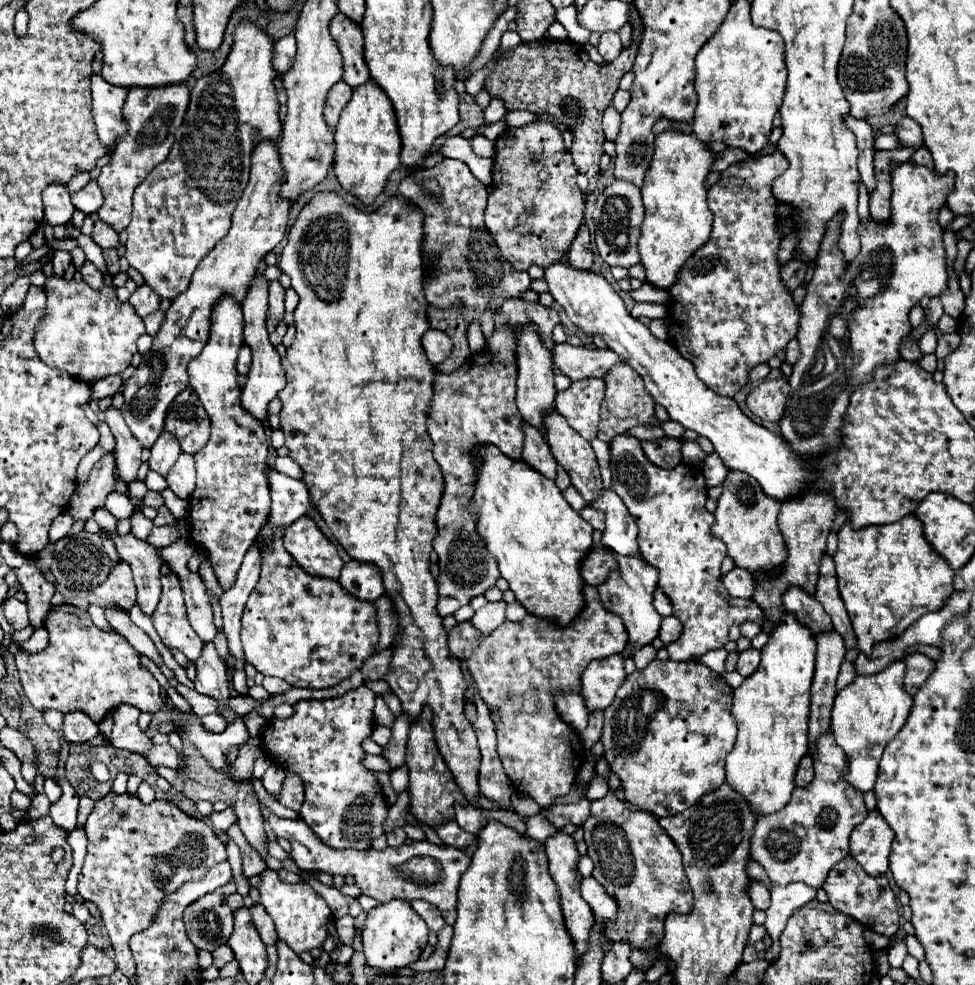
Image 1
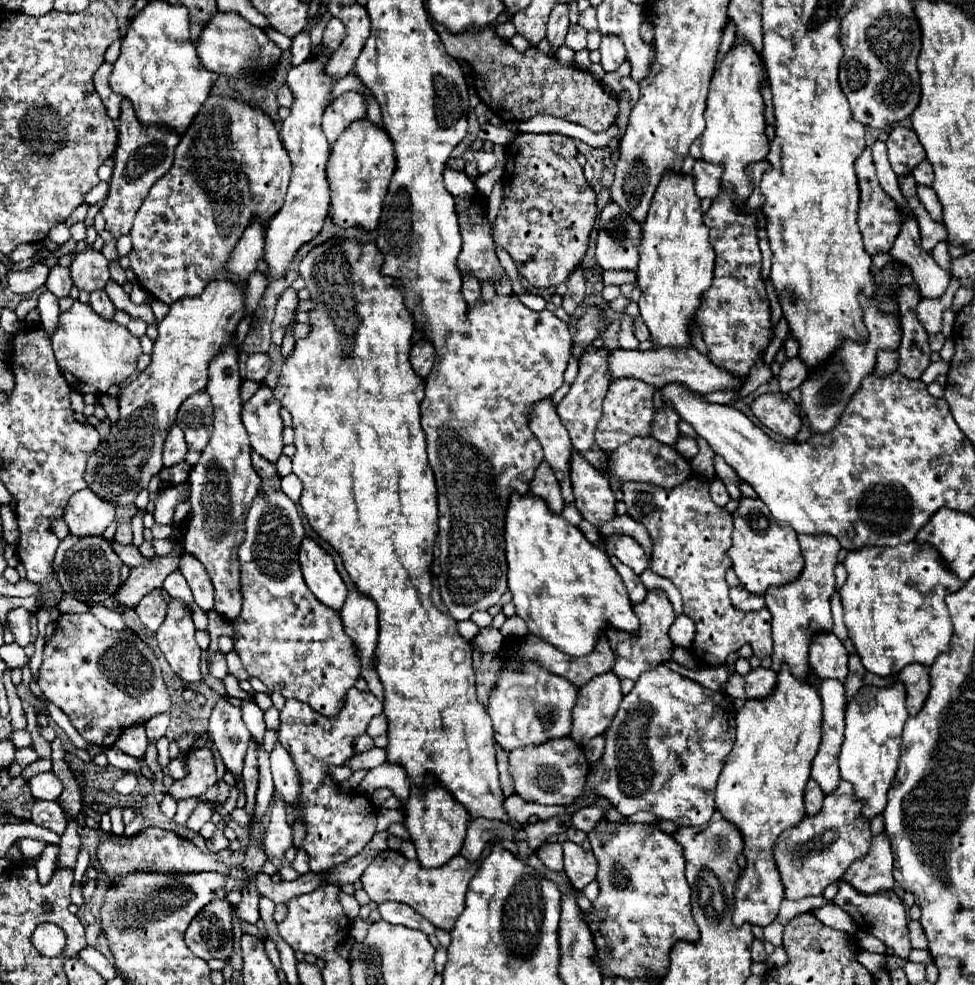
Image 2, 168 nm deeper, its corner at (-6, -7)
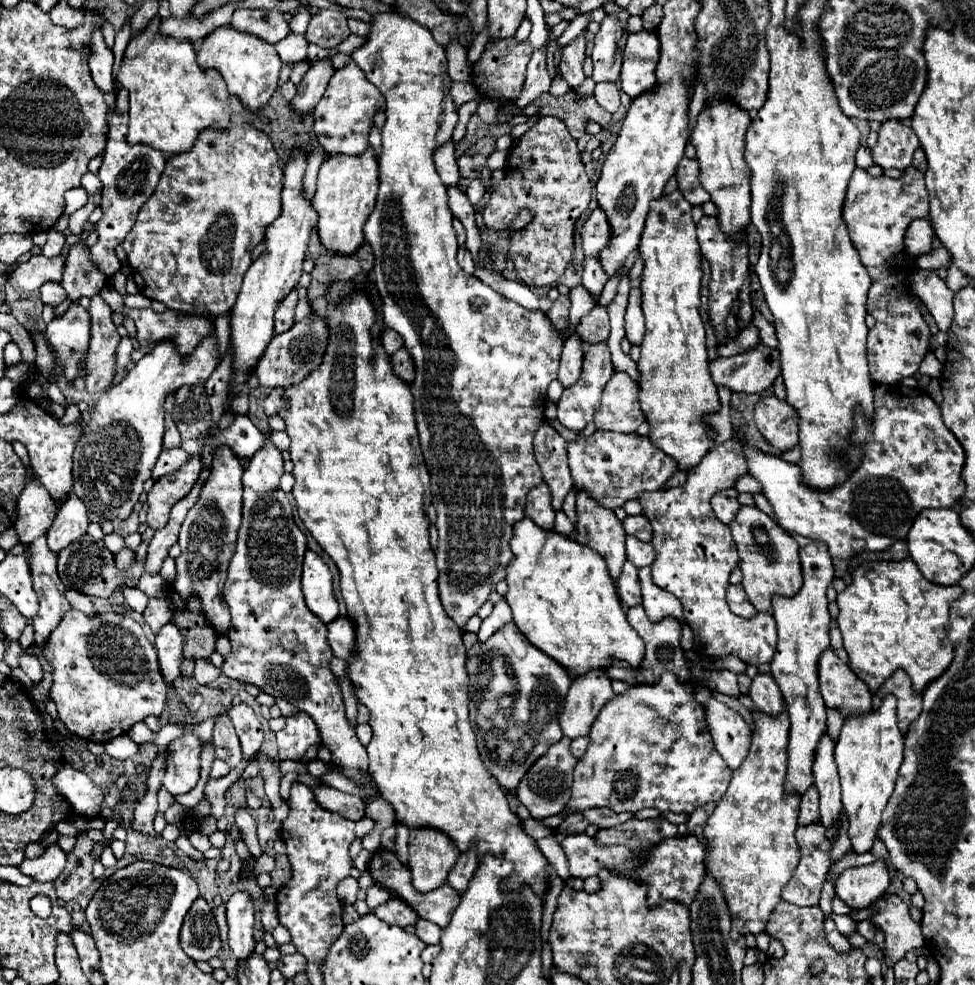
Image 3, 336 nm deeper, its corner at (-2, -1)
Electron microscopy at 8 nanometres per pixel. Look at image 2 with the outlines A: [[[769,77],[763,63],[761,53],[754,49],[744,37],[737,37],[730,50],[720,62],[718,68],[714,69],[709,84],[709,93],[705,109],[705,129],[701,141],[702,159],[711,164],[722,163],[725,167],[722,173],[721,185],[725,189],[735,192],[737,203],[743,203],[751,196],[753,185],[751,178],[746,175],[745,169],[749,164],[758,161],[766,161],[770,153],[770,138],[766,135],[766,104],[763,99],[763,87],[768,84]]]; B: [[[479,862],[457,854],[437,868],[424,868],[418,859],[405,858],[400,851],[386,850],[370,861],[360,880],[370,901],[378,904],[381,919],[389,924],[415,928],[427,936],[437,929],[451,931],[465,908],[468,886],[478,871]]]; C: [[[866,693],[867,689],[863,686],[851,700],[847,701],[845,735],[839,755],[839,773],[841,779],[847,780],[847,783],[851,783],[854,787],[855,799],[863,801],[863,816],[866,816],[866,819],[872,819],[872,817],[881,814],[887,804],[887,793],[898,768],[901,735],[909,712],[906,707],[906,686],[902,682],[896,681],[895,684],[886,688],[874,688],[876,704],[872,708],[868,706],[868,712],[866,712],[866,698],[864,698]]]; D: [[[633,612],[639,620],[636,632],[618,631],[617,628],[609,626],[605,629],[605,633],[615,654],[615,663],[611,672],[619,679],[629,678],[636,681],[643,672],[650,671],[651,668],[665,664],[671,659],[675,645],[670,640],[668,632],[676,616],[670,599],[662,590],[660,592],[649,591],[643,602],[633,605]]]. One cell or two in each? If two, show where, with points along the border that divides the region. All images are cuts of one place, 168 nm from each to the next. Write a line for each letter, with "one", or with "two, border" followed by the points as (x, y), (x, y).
A: one
B: two, border (378, 904), (383, 901), (394, 900), (410, 905), (436, 929)
C: one
D: one

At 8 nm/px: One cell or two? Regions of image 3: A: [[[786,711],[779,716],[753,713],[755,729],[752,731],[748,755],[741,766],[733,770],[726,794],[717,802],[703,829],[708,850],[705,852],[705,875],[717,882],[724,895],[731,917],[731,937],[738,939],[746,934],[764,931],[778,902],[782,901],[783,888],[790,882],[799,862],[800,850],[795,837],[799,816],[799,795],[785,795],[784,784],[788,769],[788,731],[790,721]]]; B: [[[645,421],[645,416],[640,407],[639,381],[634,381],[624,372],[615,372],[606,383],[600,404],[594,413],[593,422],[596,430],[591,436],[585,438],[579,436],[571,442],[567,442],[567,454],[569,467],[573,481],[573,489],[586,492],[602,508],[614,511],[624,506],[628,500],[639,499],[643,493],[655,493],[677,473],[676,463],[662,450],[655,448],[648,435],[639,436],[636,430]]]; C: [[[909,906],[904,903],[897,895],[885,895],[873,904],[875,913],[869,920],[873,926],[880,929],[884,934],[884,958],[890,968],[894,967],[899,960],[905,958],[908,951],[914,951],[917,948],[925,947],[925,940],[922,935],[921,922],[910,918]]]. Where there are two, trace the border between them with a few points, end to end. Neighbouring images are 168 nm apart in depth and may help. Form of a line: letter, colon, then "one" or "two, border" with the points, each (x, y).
A: one
B: two, border (598, 430), (617, 431), (635, 433)
C: one

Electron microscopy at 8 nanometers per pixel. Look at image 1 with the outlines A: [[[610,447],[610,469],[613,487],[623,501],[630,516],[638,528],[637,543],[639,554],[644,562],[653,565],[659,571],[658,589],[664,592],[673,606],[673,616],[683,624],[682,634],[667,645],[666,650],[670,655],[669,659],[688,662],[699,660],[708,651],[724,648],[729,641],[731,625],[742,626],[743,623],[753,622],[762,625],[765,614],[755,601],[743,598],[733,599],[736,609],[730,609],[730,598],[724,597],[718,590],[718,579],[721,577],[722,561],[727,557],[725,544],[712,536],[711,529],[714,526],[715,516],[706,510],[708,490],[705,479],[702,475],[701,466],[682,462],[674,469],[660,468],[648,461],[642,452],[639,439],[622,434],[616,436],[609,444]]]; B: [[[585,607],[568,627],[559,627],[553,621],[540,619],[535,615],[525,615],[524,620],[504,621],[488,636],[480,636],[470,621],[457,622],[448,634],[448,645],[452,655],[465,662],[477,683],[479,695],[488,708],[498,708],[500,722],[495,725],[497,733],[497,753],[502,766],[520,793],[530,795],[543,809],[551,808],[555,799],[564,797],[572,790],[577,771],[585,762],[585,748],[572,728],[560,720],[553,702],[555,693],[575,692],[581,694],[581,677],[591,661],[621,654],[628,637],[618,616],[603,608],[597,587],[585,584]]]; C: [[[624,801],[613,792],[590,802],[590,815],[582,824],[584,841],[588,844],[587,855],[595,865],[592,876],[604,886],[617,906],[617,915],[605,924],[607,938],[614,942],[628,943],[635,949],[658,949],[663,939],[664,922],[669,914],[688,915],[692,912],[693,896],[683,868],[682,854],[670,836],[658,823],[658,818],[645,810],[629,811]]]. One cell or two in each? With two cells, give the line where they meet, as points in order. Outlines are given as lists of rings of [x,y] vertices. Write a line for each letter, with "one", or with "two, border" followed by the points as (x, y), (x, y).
A: one
B: one
C: one

